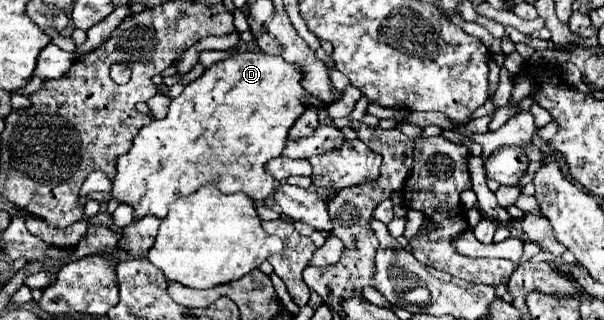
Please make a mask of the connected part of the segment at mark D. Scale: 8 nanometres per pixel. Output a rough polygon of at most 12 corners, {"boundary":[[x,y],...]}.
{"boundary":[[234,50],[142,126],[112,190],[166,218],[212,182],[266,200],[308,102],[300,70]]}

